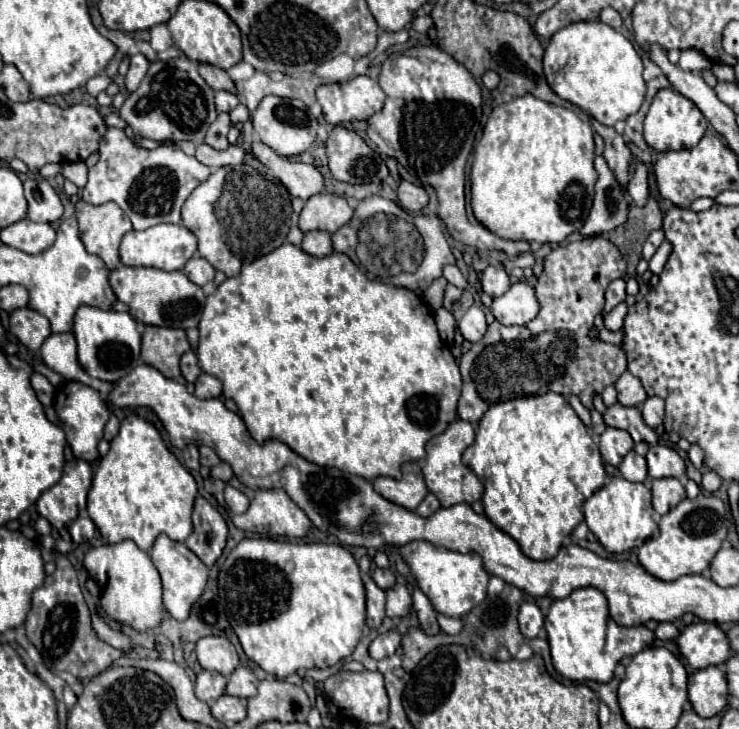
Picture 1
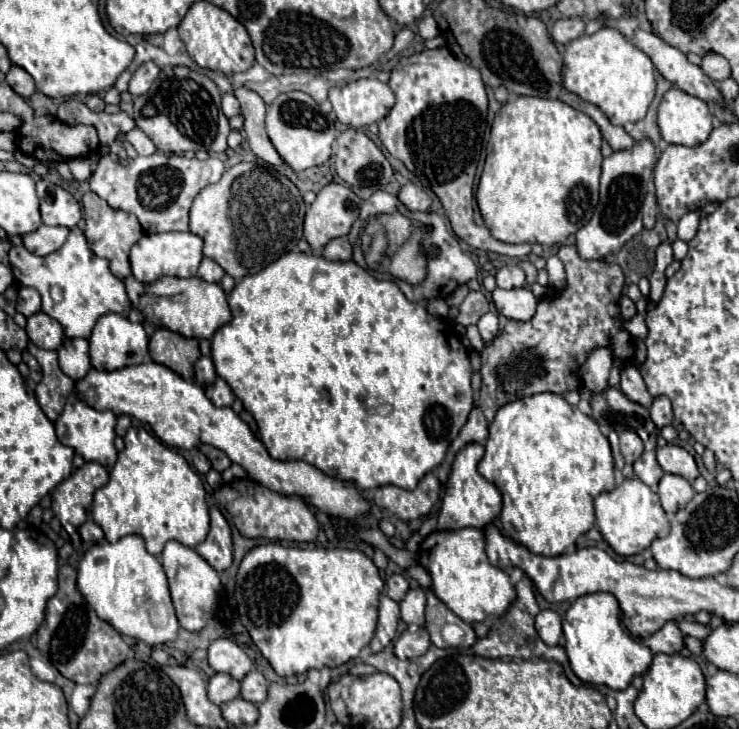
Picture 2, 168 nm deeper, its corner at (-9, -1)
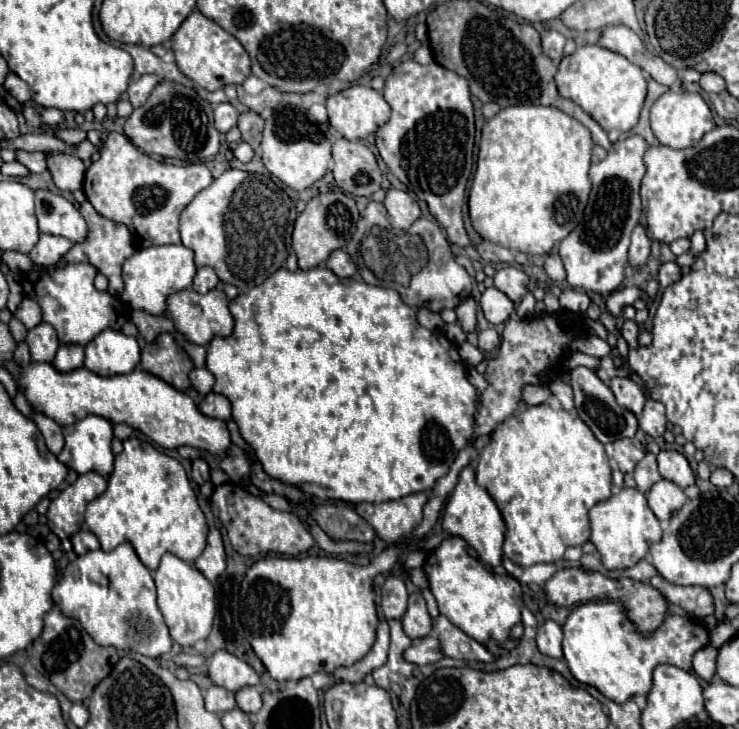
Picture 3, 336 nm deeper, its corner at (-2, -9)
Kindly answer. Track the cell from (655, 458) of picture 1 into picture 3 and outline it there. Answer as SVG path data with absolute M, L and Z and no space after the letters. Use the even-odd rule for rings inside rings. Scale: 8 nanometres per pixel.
M662 450L658 454L658 470L662 478L678 484L680 488L694 484L694 472L688 460L676 450Z

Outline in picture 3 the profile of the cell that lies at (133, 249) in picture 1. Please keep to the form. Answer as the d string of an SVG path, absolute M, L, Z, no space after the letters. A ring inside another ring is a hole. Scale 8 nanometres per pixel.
M182 244L170 246L150 246L146 250L136 250L124 262L124 294L122 302L132 310L144 310L152 316L166 316L166 300L170 294L186 290L192 286L196 274L194 252Z

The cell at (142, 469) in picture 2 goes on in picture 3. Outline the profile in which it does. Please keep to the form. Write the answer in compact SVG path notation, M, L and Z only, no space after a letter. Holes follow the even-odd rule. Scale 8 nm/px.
M140 438L124 440L124 450L116 456L106 492L88 504L84 518L104 552L130 542L142 564L150 570L158 568L164 552L194 562L202 554L208 536L206 518L182 464Z

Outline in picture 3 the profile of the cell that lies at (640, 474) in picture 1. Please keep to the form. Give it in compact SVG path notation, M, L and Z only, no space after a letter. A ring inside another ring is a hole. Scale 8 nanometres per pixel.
M646 452L646 456L636 464L634 470L634 480L642 492L646 492L654 482L660 480L660 472L656 466L656 454Z

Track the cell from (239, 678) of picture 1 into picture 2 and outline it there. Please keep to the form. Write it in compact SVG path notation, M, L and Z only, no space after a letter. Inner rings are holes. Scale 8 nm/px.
M251 670L243 680L241 680L241 698L249 700L253 704L261 704L267 698L267 680L261 672Z

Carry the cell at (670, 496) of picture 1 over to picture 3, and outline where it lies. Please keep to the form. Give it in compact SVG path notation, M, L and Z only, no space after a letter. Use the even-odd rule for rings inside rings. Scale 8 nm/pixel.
M670 480L656 482L648 490L646 498L648 498L648 506L652 508L658 520L670 520L670 516L688 502L688 496L684 494L684 490Z

